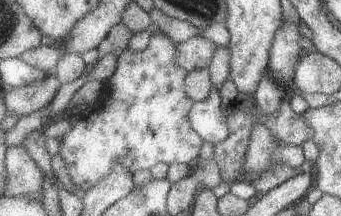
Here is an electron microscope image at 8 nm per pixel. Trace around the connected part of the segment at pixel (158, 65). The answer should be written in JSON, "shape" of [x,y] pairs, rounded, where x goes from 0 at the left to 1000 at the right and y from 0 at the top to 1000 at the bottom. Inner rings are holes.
{"shape":[[[449,148],[422,231],[370,231],[346,264],[343,310],[314,370],[299,454],[270,481],[238,477],[199,542],[208,597],[185,639],[176,731],[188,750],[211,843],[226,875],[249,889],[276,870],[299,824],[311,824],[340,750],[358,750],[387,801],[437,787],[475,755],[528,755],[554,778],[575,759],[592,648],[557,583],[551,537],[566,463],[545,444],[537,366],[545,329],[510,287],[510,194],[469,148]]]}

